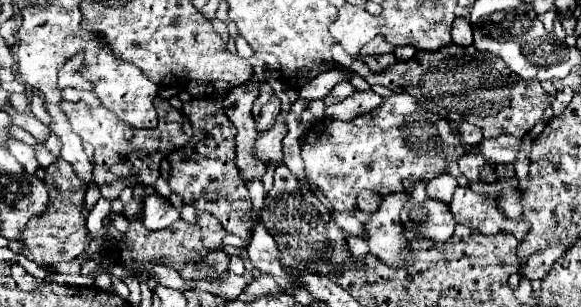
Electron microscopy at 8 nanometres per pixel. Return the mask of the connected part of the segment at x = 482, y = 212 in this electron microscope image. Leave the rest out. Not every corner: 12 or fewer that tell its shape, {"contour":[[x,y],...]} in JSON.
{"contour":[[456,187],[450,211],[456,223],[494,235],[528,231],[496,209],[494,195]]}

